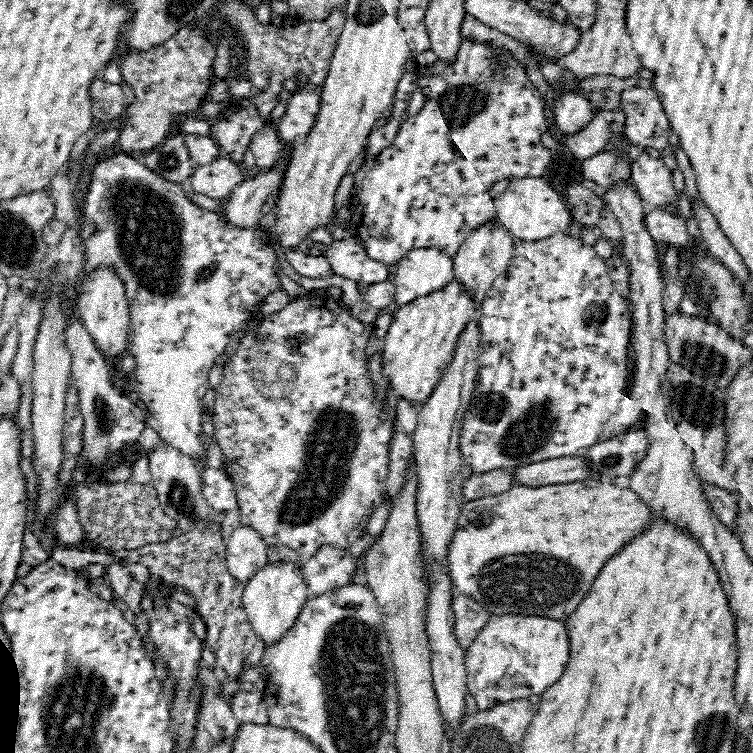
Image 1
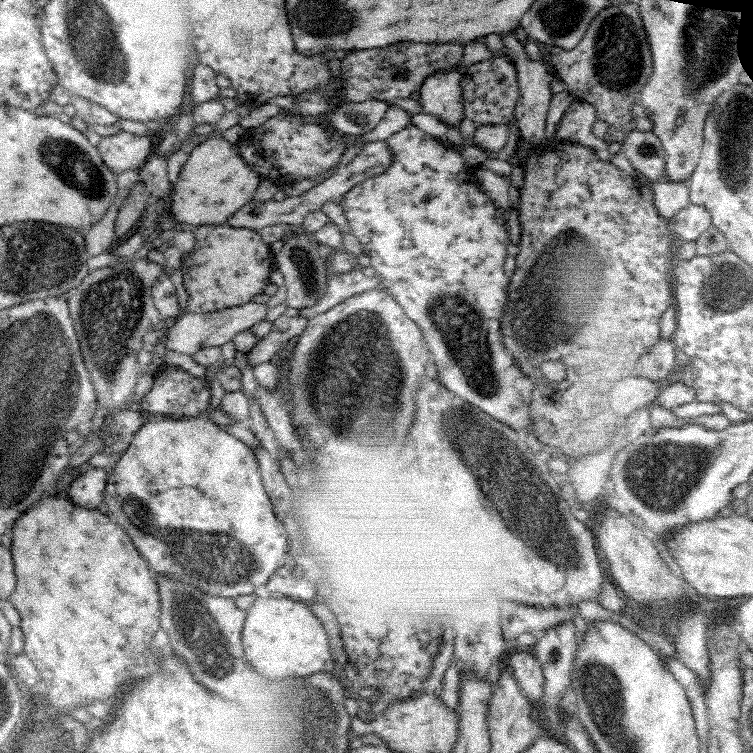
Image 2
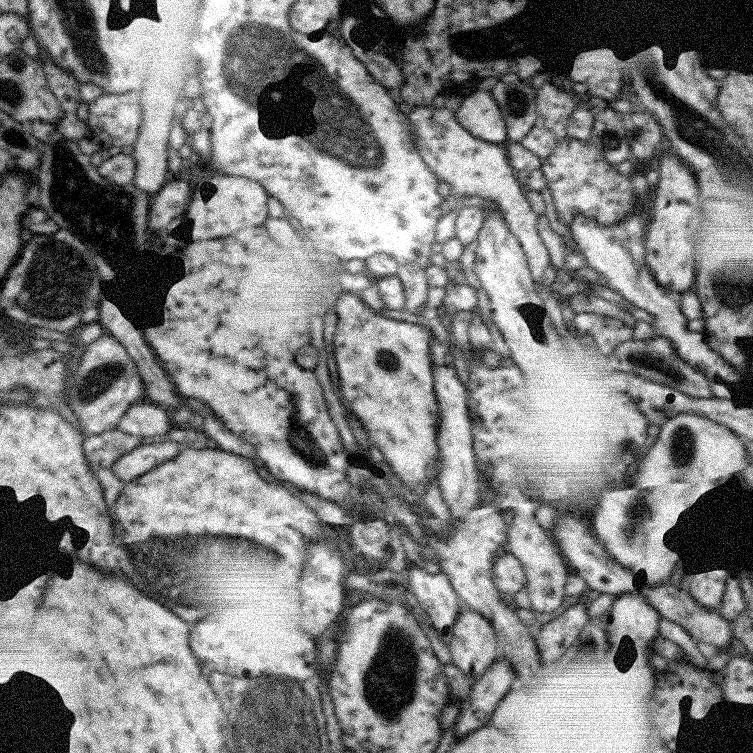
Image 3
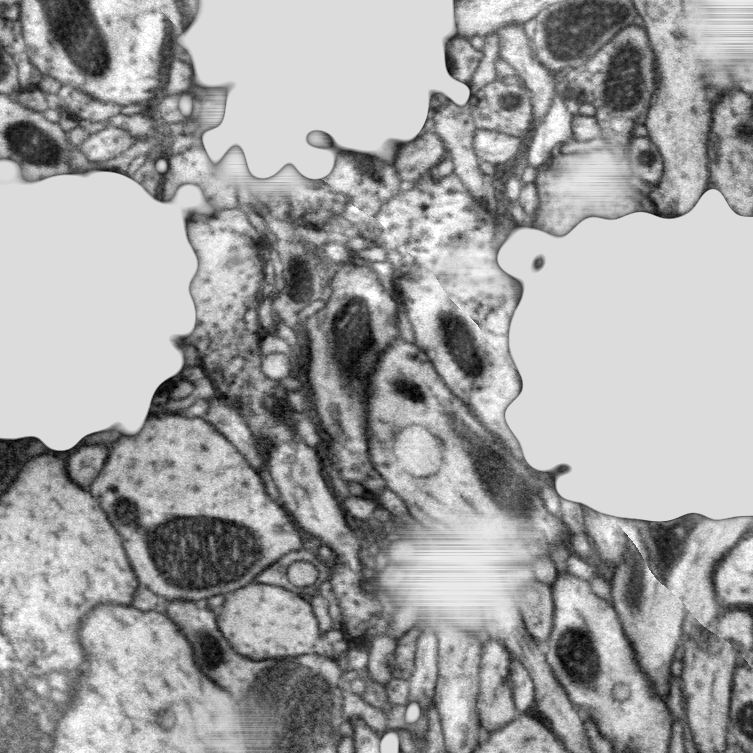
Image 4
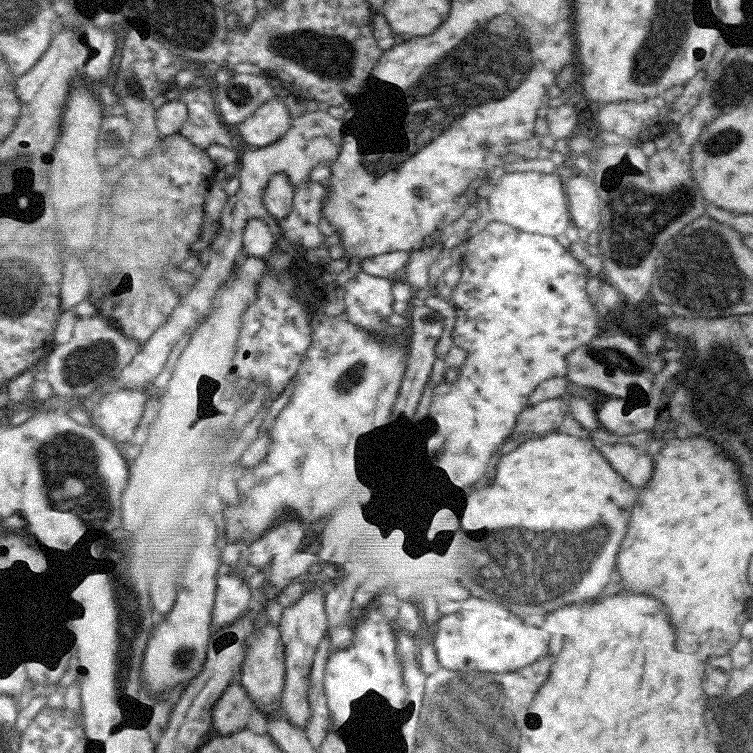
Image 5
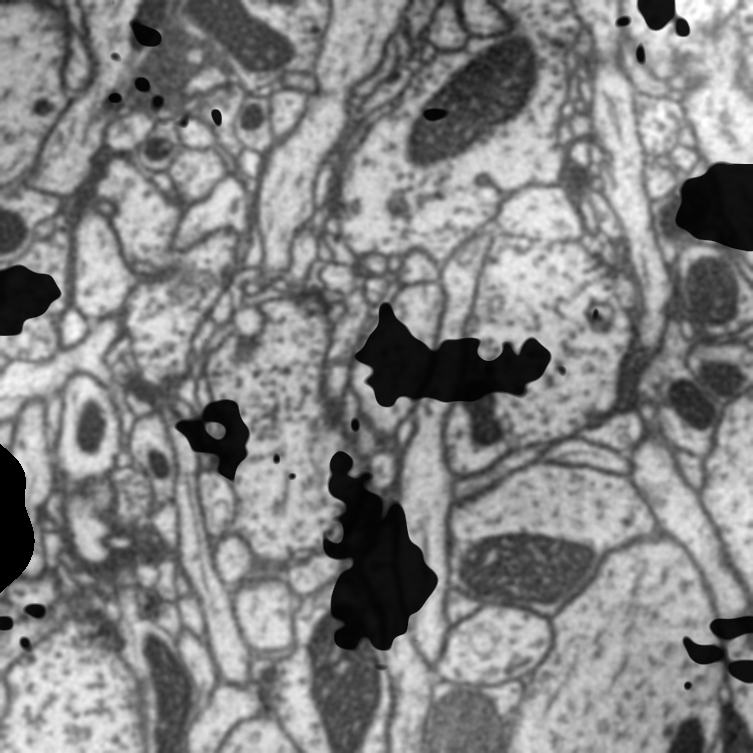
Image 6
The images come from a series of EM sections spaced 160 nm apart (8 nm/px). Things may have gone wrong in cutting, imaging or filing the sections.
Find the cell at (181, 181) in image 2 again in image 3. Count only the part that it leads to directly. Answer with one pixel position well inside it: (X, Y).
(220, 205)

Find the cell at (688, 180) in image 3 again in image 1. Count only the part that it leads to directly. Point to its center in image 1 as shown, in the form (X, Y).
(104, 312)

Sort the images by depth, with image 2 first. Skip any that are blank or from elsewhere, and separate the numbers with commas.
2, 4, 5, 3, 6, 1

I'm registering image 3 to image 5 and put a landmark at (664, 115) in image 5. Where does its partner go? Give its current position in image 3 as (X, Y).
(92, 115)

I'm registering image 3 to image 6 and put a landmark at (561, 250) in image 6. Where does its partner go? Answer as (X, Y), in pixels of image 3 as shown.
(208, 248)

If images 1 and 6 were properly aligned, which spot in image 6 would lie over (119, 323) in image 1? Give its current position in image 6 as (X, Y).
(110, 311)

